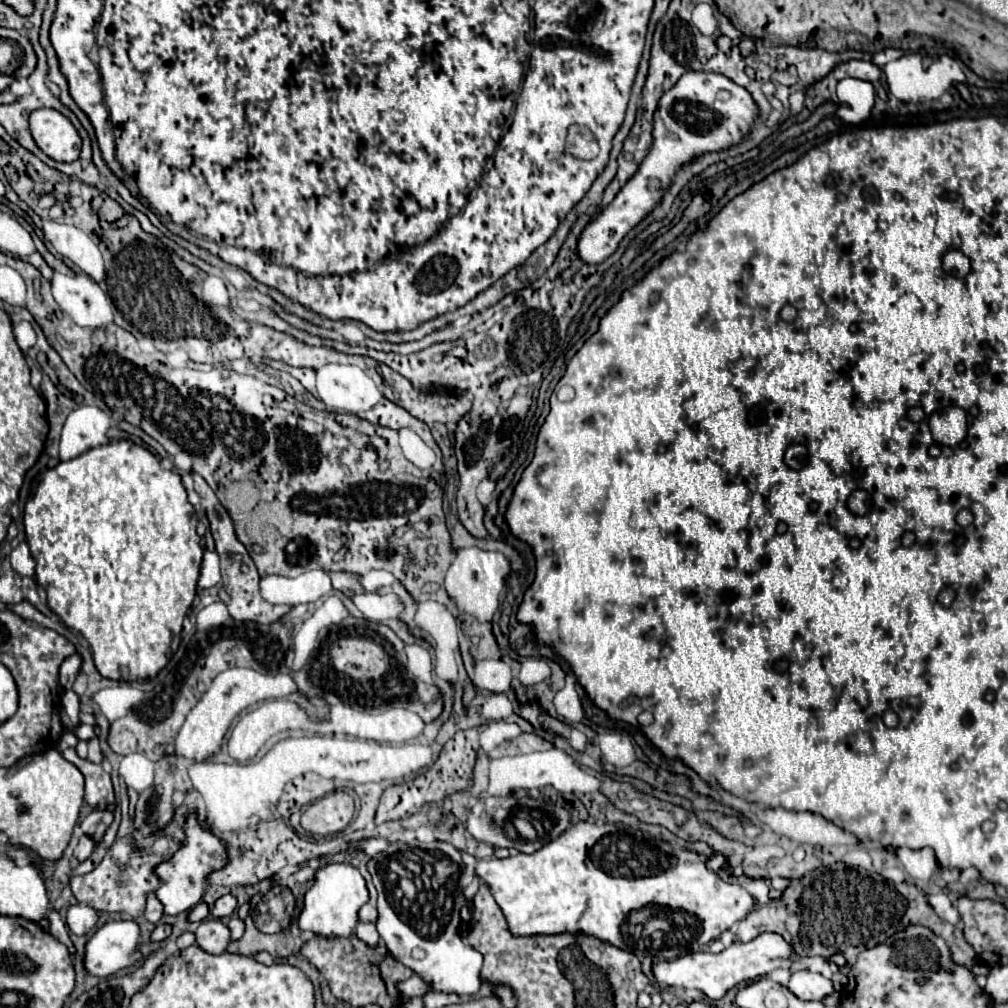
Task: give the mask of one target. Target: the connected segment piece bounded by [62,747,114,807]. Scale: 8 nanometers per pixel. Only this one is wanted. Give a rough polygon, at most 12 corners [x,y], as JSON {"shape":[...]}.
{"shape":[[72,747],[62,757],[86,779],[88,807],[114,807],[110,775],[80,759]]}

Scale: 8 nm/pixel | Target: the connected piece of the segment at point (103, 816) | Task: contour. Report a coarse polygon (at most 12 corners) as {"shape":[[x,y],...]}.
{"shape":[[92,809],[80,821],[78,833],[98,843],[110,823],[110,809]]}

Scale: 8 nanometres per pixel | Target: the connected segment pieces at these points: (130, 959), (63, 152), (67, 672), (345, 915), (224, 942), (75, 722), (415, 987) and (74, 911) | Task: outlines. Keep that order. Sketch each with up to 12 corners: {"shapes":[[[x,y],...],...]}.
{"shapes":[[[108,921],[84,967],[114,975],[142,959],[136,921]],[[36,109],[30,131],[54,161],[76,161],[82,139],[56,109]],[[78,653],[62,663],[60,683],[64,689],[72,689],[82,657]],[[350,863],[326,865],[306,891],[302,931],[350,937],[368,887]],[[220,919],[202,921],[196,941],[206,953],[224,953],[230,929]],[[74,691],[62,695],[62,725],[80,725],[80,699]],[[418,975],[398,983],[402,995],[424,995],[428,987]],[[88,905],[68,909],[68,927],[74,935],[86,935],[98,921]]]}

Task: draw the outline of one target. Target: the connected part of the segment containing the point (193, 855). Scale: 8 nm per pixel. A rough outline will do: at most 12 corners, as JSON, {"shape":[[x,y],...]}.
{"shape":[[186,819],[186,843],[158,865],[166,915],[202,901],[210,869],[202,863],[206,829]]}

